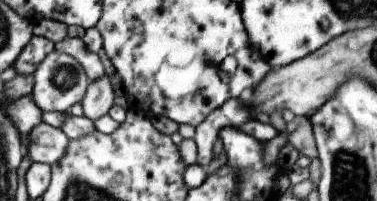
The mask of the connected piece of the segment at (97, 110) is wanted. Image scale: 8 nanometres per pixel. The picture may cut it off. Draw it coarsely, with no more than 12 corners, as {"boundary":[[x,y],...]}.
{"boundary":[[108,76],[91,82],[80,101],[83,115],[94,121],[115,105]]}

